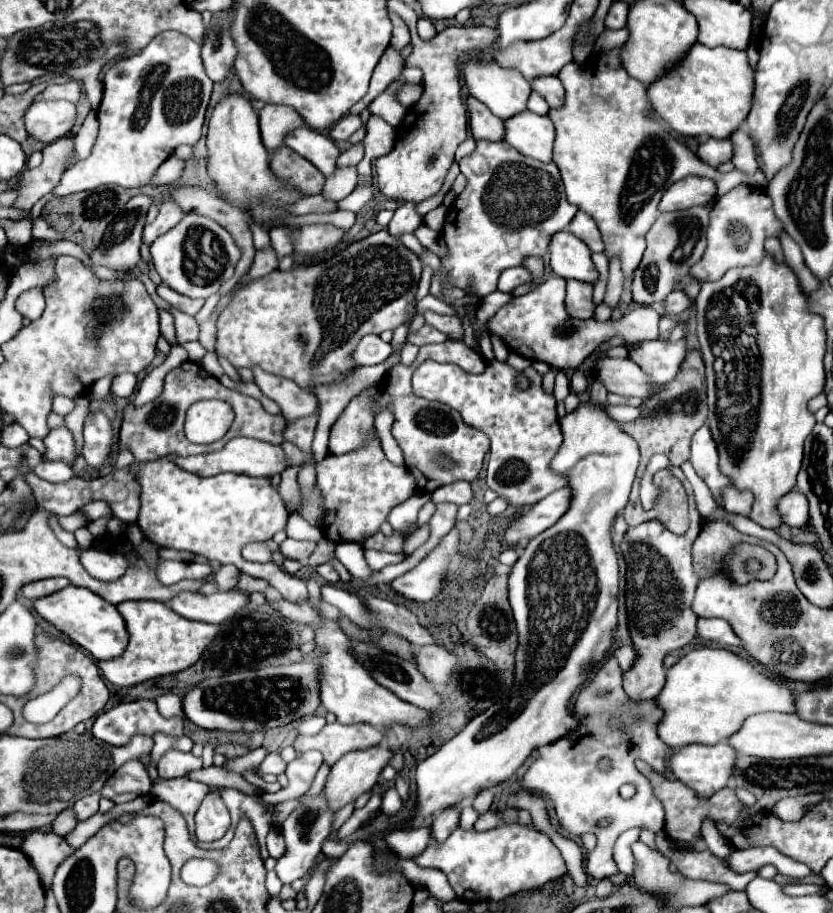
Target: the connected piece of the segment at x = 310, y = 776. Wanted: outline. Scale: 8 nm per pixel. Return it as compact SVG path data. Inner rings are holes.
M304 752L300 758L292 760L286 768L286 776L288 776L290 784L284 790L278 790L276 794L264 794L262 800L266 804L280 804L284 800L292 800L292 798L302 796L310 788L320 764L322 764L322 754Z

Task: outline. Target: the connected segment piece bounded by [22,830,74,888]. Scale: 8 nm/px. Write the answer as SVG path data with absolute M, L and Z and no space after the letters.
M34 830L24 836L22 852L30 858L32 866L36 868L42 886L50 888L56 868L74 852L74 848L68 846L64 838L52 832Z

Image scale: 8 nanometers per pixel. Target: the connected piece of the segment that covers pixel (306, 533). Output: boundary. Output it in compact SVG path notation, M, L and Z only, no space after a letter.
M290 516L286 534L290 538L294 538L294 540L314 540L314 542L320 542L320 538L322 538L322 530L318 526L310 526L302 516Z

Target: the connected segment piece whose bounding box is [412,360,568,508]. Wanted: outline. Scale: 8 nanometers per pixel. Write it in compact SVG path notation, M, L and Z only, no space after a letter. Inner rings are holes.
M492 360L486 362L486 370L482 374L468 374L456 364L438 364L438 362L422 362L412 378L414 394L436 400L442 404L452 406L458 410L466 424L482 430L490 438L490 456L488 456L488 488L492 488L498 496L506 498L510 506L522 508L522 506L534 506L554 490L560 490L568 484L566 476L556 474L550 470L550 462L556 454L556 450L562 444L562 432L556 416L556 400L552 394L542 392L542 376L530 366L524 372L514 370L510 364ZM524 376L530 380L530 386L526 390L518 388L518 378Z

